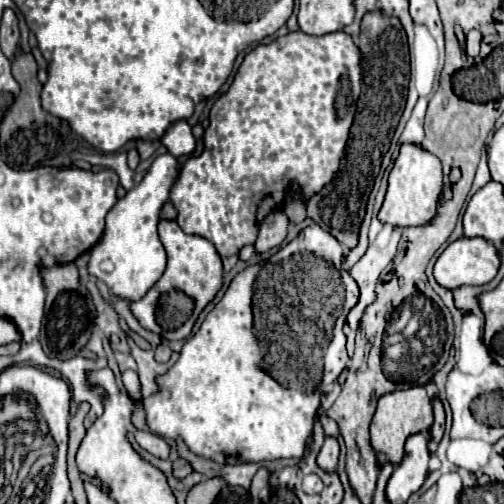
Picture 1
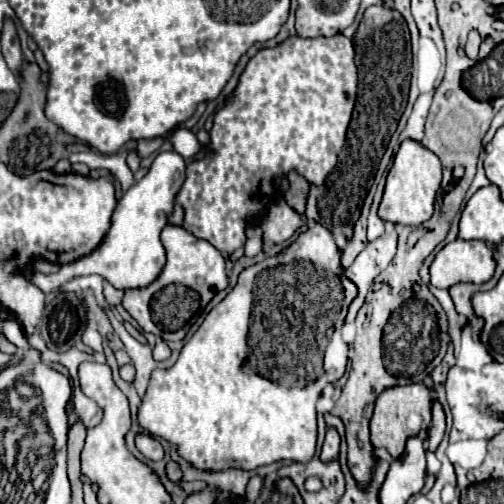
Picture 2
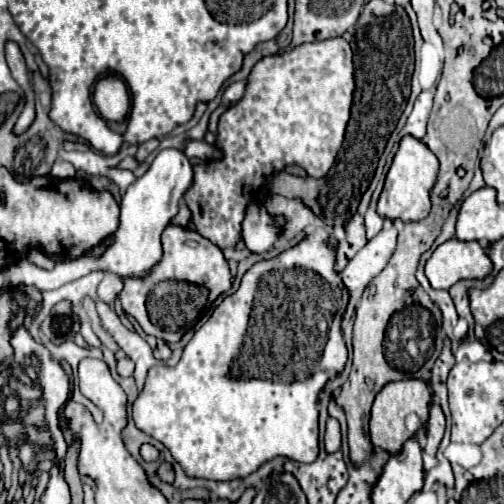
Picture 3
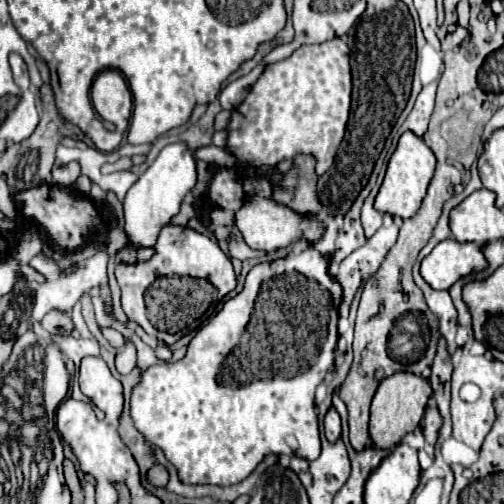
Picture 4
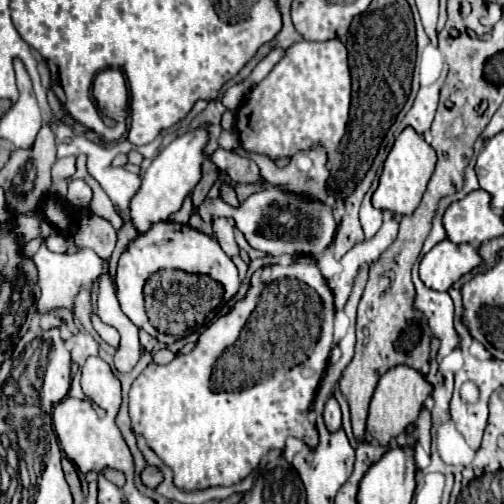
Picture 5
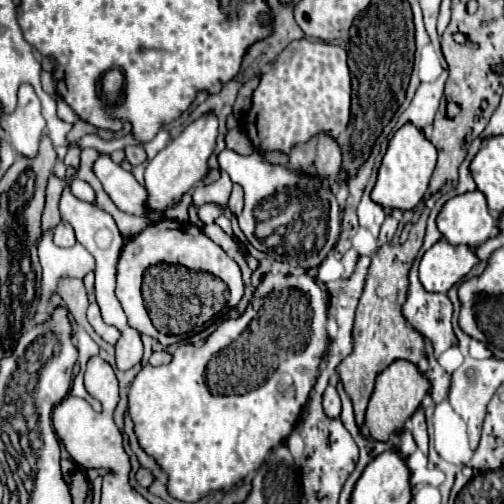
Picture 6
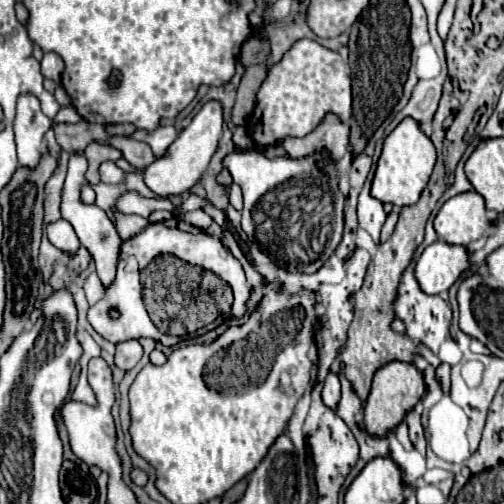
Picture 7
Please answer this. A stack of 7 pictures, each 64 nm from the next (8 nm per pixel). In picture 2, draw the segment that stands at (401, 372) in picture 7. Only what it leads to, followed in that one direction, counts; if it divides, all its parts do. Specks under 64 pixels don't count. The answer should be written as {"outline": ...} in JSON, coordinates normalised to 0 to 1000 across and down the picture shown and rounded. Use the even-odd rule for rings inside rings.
{"outline":[[[810,762],[810,766],[778,766],[766,770],[750,790],[742,806],[742,825],[734,833],[734,861],[738,861],[738,885],[762,889],[778,909],[794,909],[802,897],[802,881],[813,865],[825,865],[837,849],[853,845],[853,806],[857,806],[857,782],[841,762]]]}

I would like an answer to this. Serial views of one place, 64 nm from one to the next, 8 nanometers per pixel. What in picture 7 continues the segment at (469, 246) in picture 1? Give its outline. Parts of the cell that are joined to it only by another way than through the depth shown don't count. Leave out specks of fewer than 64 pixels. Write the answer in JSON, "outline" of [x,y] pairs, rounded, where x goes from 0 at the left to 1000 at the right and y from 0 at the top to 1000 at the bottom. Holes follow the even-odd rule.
{"outline":[[[869,476],[837,500],[821,528],[821,548],[845,583],[881,583],[929,528],[933,520],[921,488]]]}

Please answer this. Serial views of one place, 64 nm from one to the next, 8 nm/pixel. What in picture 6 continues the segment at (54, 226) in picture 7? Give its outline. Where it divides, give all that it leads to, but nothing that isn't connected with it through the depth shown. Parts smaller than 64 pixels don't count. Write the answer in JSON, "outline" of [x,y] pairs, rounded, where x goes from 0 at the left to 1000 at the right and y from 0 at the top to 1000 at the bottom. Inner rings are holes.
{"outline":[[[119,440],[107,460],[103,460],[103,472],[107,472],[107,484],[111,488],[123,488],[123,492],[139,492],[151,484],[151,468],[143,460],[143,448],[135,440]]]}

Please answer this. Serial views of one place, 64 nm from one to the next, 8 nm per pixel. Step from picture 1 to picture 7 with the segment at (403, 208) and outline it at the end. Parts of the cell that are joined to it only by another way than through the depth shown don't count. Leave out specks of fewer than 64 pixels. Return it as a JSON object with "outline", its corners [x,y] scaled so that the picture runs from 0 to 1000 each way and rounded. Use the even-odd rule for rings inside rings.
{"outline":[[[802,234],[762,278],[758,306],[746,325],[742,357],[738,357],[738,389],[758,397],[762,405],[813,409],[825,405],[865,321],[865,294],[857,278],[833,258],[825,238]]]}

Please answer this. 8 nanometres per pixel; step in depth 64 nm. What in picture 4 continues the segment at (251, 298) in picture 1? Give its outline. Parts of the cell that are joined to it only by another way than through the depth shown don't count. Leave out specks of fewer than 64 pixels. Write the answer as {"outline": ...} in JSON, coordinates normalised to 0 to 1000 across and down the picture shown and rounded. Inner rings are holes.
{"outline":[[[611,488],[579,512],[512,524],[492,540],[484,575],[468,591],[448,595],[444,611],[405,651],[397,651],[357,718],[317,718],[282,738],[258,790],[266,849],[325,897],[329,913],[353,933],[357,956],[460,964],[480,956],[532,901],[591,901],[607,913],[631,909],[631,825],[623,798],[615,794],[623,794],[627,766],[643,754],[651,726],[663,722],[671,706],[667,643],[675,591],[679,571],[651,544],[651,520],[623,488]],[[480,659],[492,659],[492,683],[460,698]],[[567,865],[587,865],[595,881],[591,893],[579,893],[567,881]]]}

